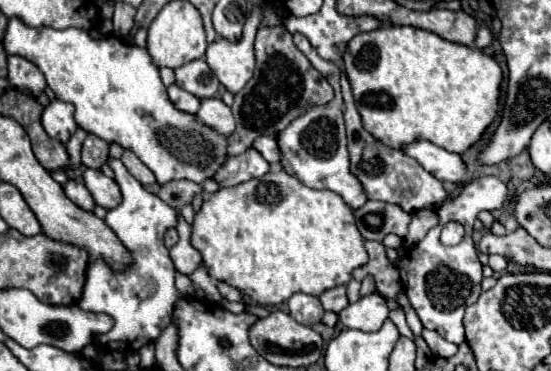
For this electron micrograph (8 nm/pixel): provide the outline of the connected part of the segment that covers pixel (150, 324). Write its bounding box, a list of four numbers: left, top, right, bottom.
[77,158,179,354]

